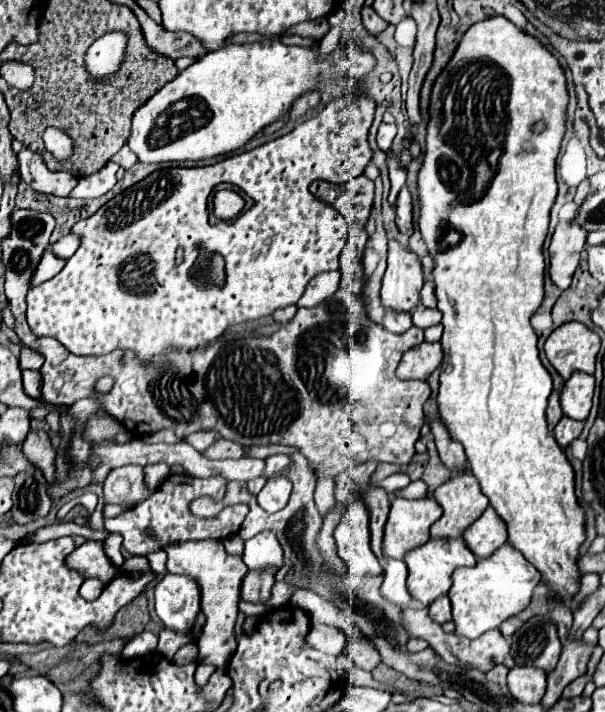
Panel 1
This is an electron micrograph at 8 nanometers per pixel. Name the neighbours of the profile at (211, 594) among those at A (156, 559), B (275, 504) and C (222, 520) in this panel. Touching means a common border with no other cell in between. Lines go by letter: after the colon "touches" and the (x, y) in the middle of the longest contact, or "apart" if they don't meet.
A: touches (166, 561)
B: apart
C: touches (190, 540)

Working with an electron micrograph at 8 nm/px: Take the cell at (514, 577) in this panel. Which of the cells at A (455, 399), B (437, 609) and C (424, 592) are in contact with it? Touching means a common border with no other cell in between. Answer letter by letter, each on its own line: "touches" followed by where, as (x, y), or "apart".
A: touches (526, 559)
B: touches (450, 607)
C: touches (455, 569)

